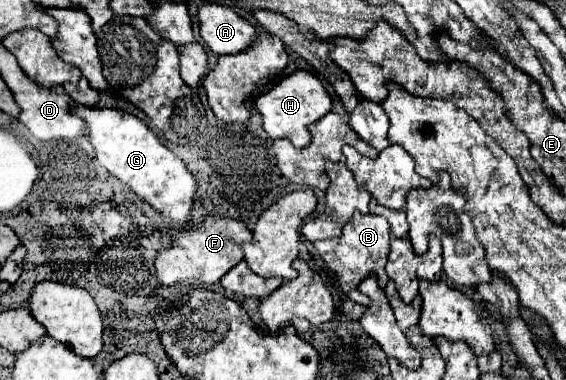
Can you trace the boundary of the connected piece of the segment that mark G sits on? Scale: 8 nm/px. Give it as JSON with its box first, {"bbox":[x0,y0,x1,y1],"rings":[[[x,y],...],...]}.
{"bbox":[74,103,198,225],"rings":[[[74,103],[74,113],[86,121],[88,137],[96,149],[96,159],[114,177],[126,183],[140,199],[148,201],[164,217],[180,225],[190,223],[198,189],[196,177],[180,157],[176,157],[166,145],[158,141],[154,131],[142,119],[120,109],[82,107],[78,103]]]}

